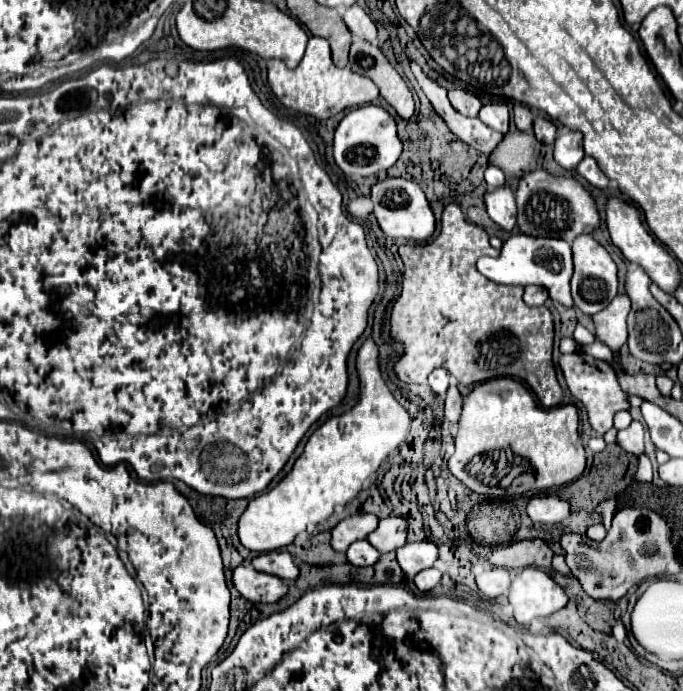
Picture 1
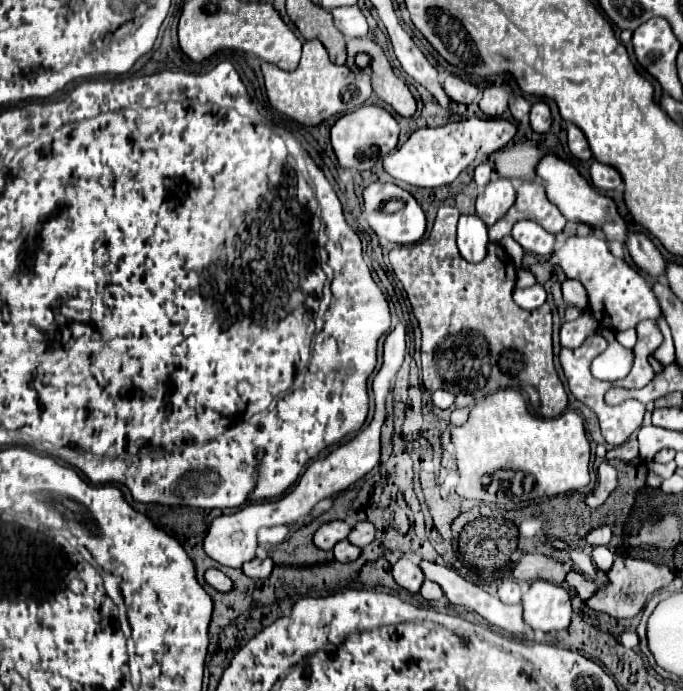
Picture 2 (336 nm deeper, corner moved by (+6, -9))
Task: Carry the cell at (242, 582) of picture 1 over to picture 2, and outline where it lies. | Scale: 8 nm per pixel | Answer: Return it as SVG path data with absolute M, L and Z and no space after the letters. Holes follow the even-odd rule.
M207 570L205 580L219 592L231 592L233 590L233 580L225 576L221 570Z

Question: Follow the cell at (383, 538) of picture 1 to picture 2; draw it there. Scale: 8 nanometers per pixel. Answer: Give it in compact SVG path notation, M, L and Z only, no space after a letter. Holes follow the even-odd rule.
M359 522L359 524L355 524L353 532L349 534L349 540L355 546L365 548L365 546L369 546L375 540L375 536L377 536L377 528L371 522Z

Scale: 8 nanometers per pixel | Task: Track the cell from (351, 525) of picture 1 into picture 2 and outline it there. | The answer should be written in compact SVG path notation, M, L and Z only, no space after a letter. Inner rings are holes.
M333 520L323 524L317 532L315 532L315 546L321 550L331 550L337 542L347 540L349 532L353 530L351 524L347 524L345 520Z

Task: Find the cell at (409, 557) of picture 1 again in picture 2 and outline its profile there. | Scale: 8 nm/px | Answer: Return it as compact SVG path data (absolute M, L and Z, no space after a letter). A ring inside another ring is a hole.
M407 556L399 558L393 564L393 578L401 588L405 588L409 592L419 592L423 580L425 580L421 568L413 560L409 560Z

